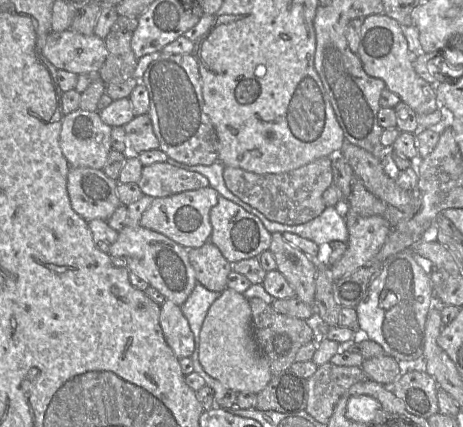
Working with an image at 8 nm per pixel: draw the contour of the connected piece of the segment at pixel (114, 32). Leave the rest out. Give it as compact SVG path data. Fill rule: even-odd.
M119 16L104 38L107 56L97 76L106 86L133 78L138 58L131 48L131 39L137 25L137 17Z

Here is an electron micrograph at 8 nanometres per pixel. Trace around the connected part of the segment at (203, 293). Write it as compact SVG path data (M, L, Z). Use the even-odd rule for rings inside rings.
M198 283L187 300L180 307L182 313L188 320L191 331L194 334L196 346L207 312L210 306L219 296L219 292L210 291Z

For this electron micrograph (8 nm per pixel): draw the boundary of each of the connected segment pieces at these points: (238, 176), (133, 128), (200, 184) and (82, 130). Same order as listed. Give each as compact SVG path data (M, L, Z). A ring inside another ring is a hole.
M333 156L322 157L297 169L277 174L258 174L237 167L225 167L223 178L227 188L235 196L256 208L267 219L286 225L299 225L316 218L327 207L323 201L323 193L333 184L332 161Z
M147 114L135 116L123 127L128 139L128 155L138 155L147 150L159 149L159 141Z
M154 163L143 167L137 182L143 195L161 198L209 186L200 173L181 169L168 163Z
M75 110L62 118L59 143L71 167L91 167L103 170L111 151L112 127L105 124L98 111Z

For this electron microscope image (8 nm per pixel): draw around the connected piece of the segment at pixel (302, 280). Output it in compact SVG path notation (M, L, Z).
M272 233L269 251L273 254L277 269L300 299L310 307L314 304L318 267L315 260L297 247L286 242L282 233Z

